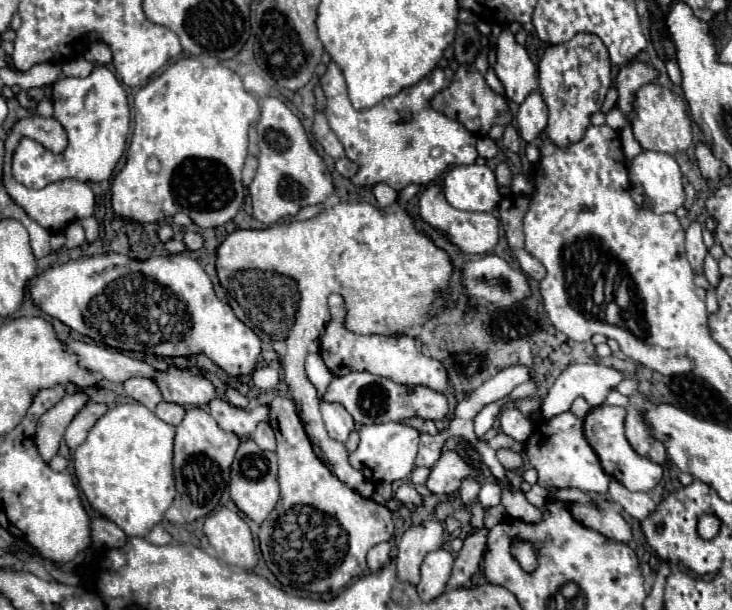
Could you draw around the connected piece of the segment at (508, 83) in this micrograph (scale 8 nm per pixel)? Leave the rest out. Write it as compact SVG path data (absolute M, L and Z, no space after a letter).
M503 30L497 38L495 74L505 88L507 100L515 104L521 104L539 86L535 64L531 62L527 50L515 42L509 30Z

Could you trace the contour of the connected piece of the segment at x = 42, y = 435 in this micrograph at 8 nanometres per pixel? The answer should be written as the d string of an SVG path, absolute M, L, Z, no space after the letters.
M75 392L75 394L67 394L63 396L51 410L47 410L41 416L41 428L37 424L37 432L35 432L35 444L39 446L39 454L45 462L49 462L57 450L59 444L63 440L65 428L69 426L69 422L73 420L73 416L89 402L89 396L85 392Z

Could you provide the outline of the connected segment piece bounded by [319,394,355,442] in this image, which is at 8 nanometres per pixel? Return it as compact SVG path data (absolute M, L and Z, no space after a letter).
M319 394L319 404L321 404L319 408L321 408L321 416L323 416L329 436L339 442L345 442L355 426L351 414L337 402L325 402L321 394Z

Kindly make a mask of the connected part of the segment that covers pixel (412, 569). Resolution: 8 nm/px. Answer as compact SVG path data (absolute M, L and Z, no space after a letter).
M437 520L411 526L397 542L397 580L417 584L423 556L443 546L443 528Z

